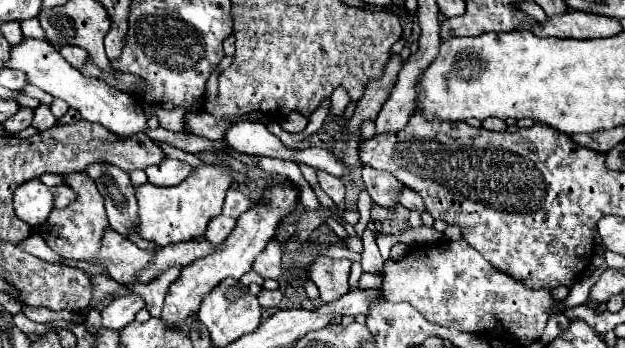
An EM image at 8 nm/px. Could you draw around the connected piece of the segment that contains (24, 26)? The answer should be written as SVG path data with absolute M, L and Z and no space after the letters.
M36 18L21 21L21 29L26 38L44 38L44 30L40 28L40 22Z

